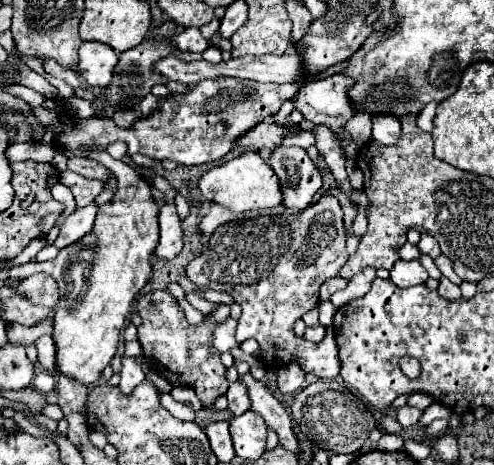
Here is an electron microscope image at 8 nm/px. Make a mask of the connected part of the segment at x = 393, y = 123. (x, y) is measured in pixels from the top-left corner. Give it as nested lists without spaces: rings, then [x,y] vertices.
[[[378,116],[372,120],[374,128],[372,128],[372,138],[384,146],[394,146],[400,140],[400,122],[398,118],[390,118],[390,116]]]

